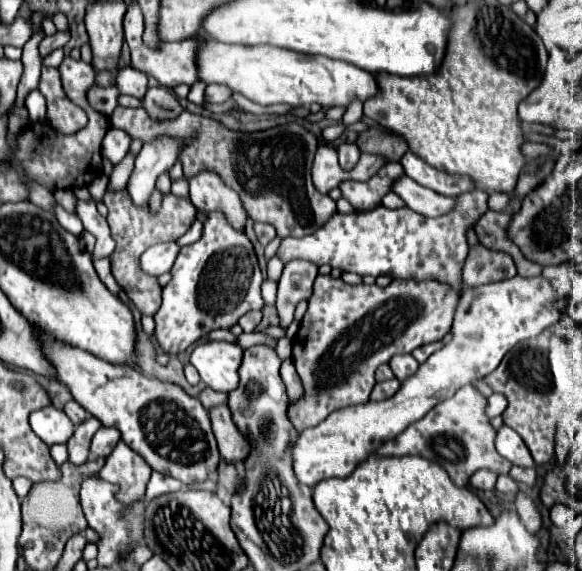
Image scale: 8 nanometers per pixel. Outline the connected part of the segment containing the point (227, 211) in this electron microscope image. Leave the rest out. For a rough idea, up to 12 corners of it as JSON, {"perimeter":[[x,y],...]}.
{"perimeter":[[203,171],[189,179],[199,211],[221,211],[245,231],[241,199],[219,175]]}

